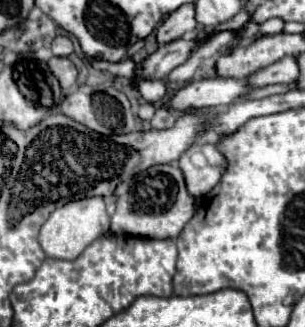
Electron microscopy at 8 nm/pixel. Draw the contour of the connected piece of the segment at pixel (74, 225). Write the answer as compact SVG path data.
M83 198L83 200L73 200L67 202L65 206L57 208L49 220L41 226L39 232L39 244L43 252L49 258L59 258L59 260L75 260L95 238L105 234L109 230L109 216L105 212L105 202L103 198Z

